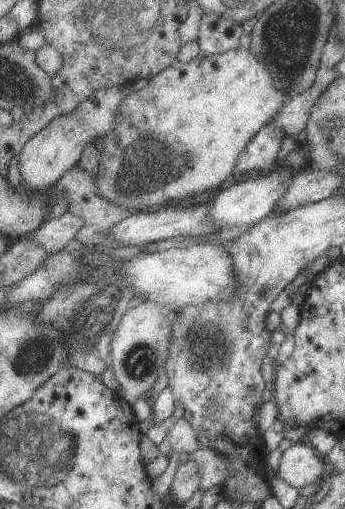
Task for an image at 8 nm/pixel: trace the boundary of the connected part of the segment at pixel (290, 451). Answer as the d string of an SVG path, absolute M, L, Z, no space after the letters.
M298 441L282 453L277 473L281 480L298 490L321 483L322 467L322 456Z

